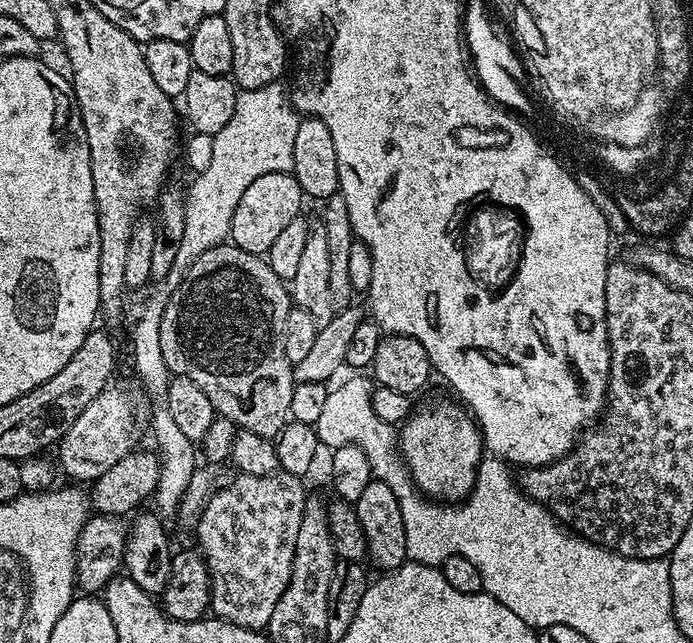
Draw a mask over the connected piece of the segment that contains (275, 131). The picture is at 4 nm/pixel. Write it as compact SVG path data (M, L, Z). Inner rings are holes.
M277 82L267 84L261 88L245 88L237 91L234 114L226 126L217 136L212 137L213 154L210 166L206 170L195 173L192 189L187 189L184 205L186 206L186 231L182 234L182 246L178 246L178 258L174 258L174 266L165 280L159 281L155 289L160 292L160 300L170 300L168 292L174 294L182 282L184 272L206 250L216 248L229 239L231 219L242 199L242 194L249 189L252 182L257 181L262 174L278 174L279 172L292 172L294 166L294 138L297 137L298 126L302 119L301 113L292 106L289 93L285 85Z

